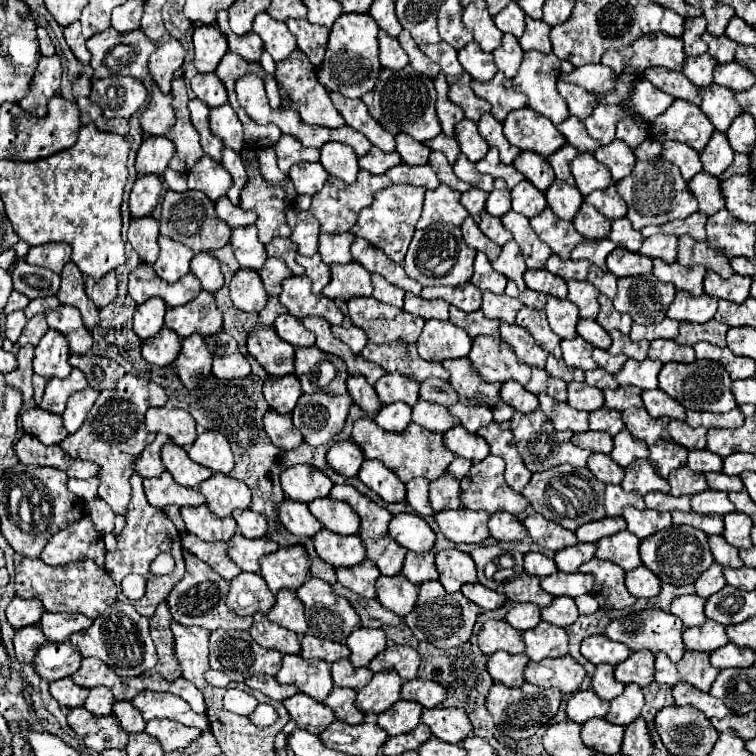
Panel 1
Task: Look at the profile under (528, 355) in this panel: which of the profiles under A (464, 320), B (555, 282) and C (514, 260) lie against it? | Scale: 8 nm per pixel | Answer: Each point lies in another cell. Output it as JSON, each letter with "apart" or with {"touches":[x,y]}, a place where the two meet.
{"A":{"touches":[498,330]},"B":"apart","C":"apart"}

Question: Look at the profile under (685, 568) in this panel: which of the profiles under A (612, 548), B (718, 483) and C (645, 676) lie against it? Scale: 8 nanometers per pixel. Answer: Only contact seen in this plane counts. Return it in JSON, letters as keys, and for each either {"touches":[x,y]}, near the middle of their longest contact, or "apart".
{"A":{"touches":[638,552]},"B":"apart","C":"apart"}

